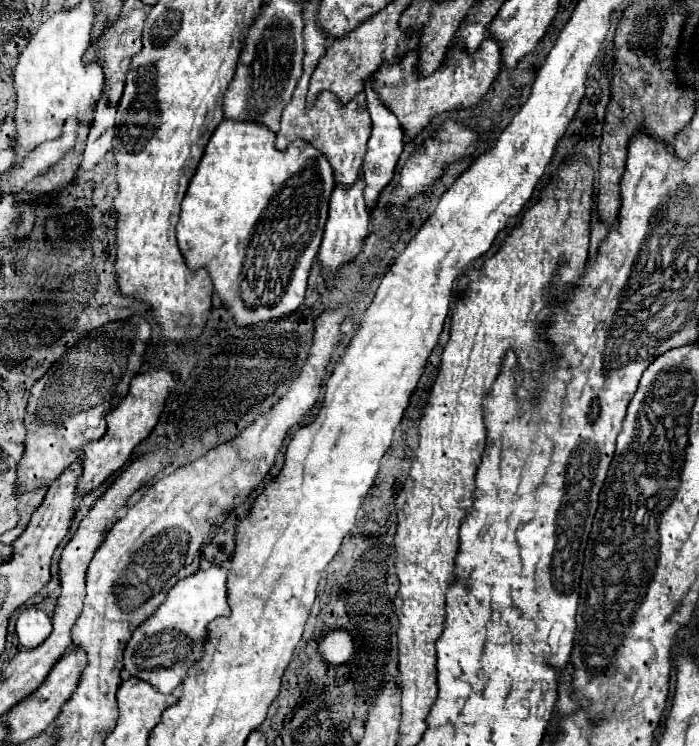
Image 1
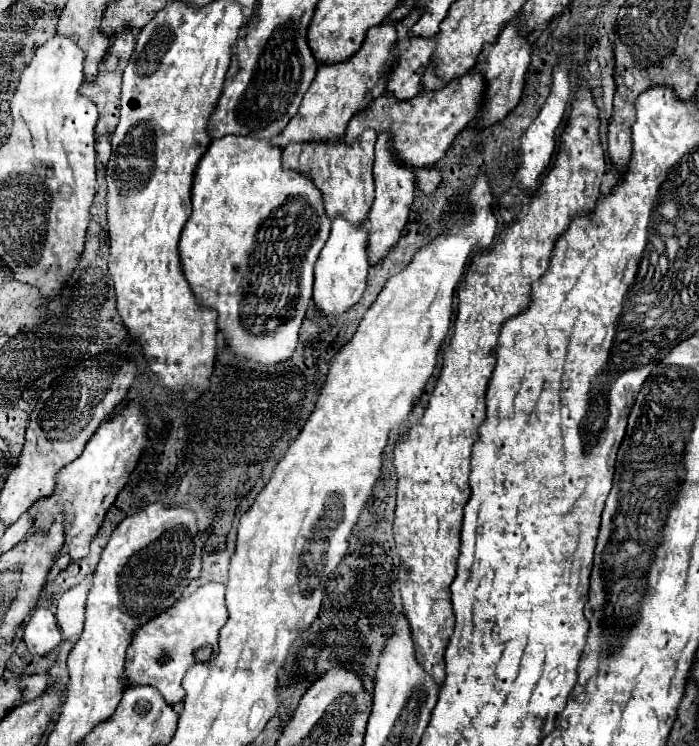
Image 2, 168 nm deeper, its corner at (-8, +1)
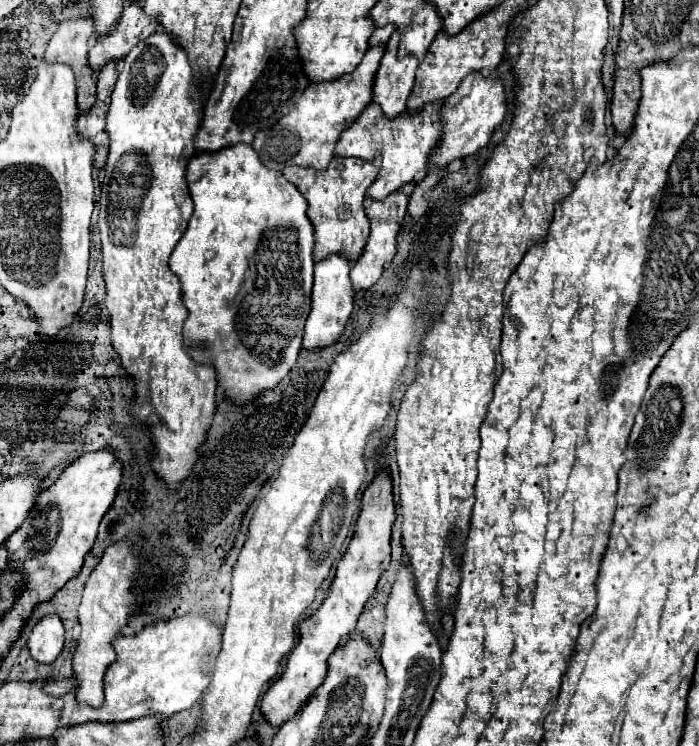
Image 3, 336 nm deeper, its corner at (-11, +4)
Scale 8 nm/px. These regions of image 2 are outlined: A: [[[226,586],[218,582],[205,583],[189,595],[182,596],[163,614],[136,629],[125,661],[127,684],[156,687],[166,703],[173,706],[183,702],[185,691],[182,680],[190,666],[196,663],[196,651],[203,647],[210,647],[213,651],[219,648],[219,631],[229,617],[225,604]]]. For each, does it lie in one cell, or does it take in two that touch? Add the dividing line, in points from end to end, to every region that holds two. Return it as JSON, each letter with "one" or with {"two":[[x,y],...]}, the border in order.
{"A":"one"}

